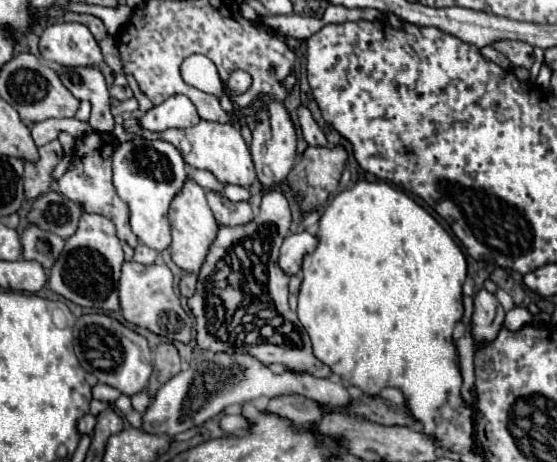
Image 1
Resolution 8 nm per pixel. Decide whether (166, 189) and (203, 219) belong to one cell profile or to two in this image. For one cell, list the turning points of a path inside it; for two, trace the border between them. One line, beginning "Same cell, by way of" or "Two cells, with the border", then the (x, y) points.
Two cells, with the border (167, 253), (172, 242), (168, 211), (170, 210), (171, 202), (176, 198), (176, 195), (180, 194), (180, 191), (183, 191), (185, 182), (190, 179)

